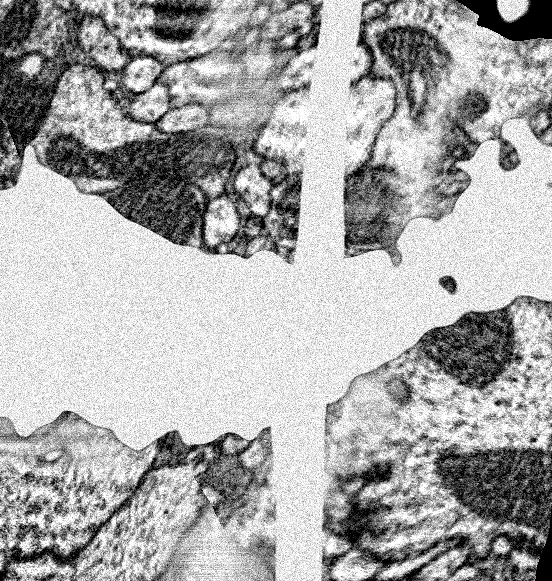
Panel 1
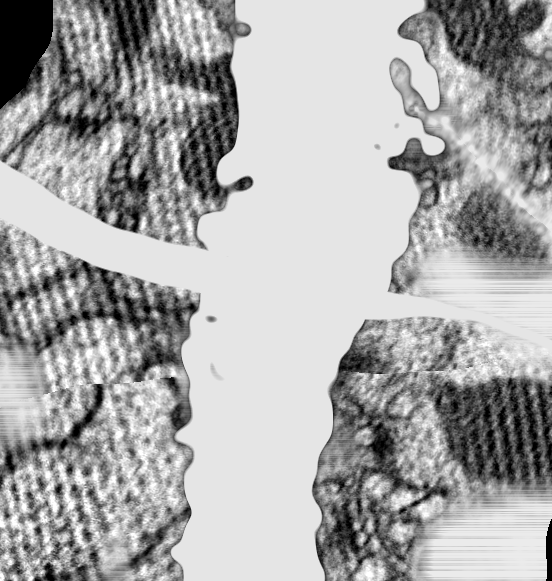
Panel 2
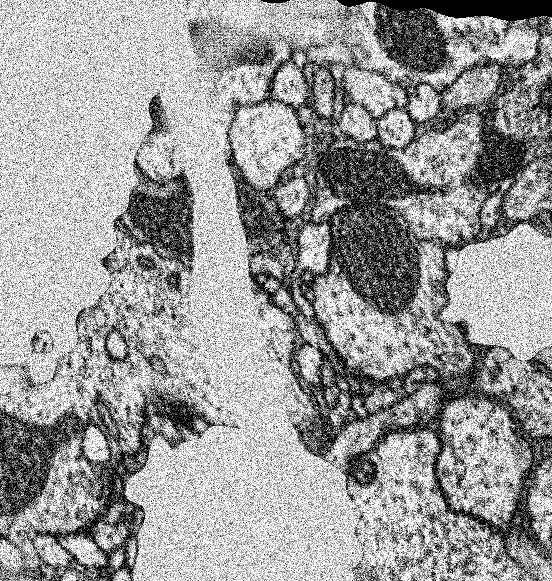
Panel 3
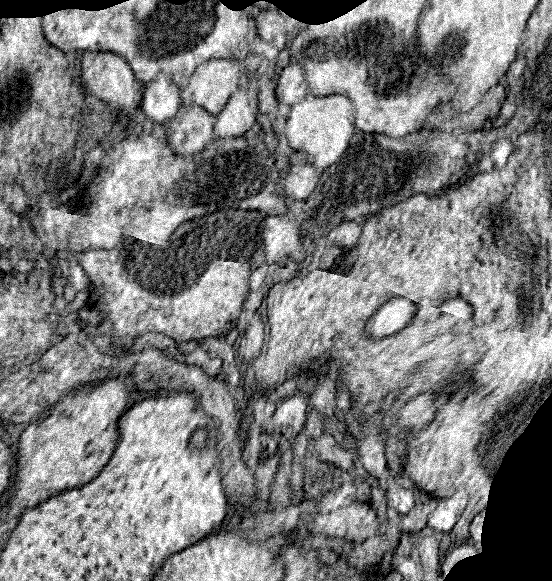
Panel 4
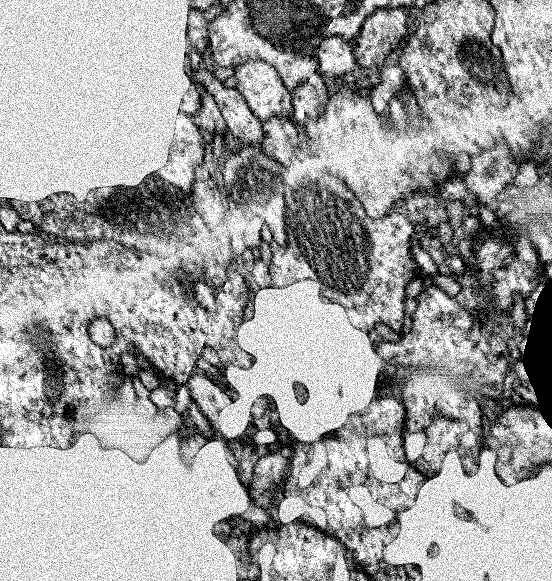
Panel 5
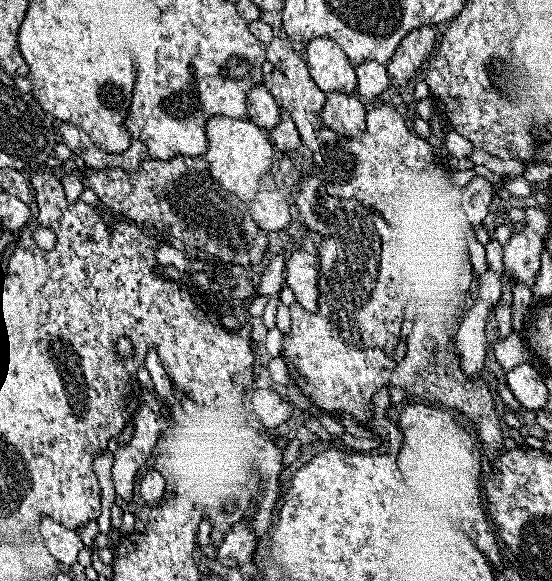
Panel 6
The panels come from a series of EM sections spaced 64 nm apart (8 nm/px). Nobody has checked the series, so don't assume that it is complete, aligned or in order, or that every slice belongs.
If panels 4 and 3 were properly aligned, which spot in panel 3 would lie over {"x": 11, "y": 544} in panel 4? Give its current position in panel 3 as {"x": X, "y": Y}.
{"x": 513, "y": 573}

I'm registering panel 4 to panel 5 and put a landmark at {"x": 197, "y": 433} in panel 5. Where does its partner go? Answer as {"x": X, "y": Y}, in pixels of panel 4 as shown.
{"x": 309, "y": 454}

